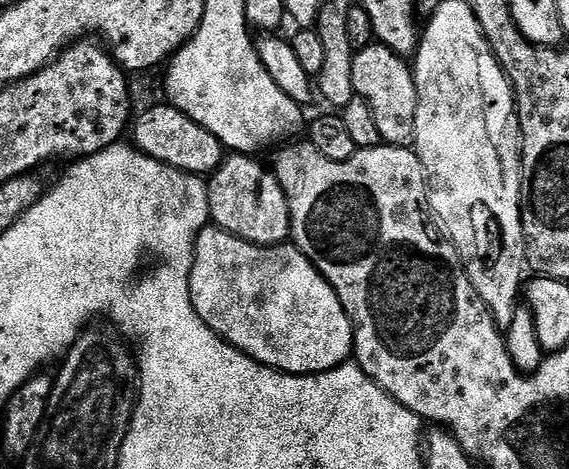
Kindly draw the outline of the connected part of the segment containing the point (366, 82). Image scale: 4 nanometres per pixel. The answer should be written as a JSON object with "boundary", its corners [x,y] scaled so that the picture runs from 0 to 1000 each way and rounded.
{"boundary":[[[656,90],[627,109],[622,124],[622,192],[643,209],[643,226],[657,235],[670,301],[694,316],[724,316],[731,305],[728,252],[735,243],[735,192],[728,145],[712,122],[677,94]]]}

